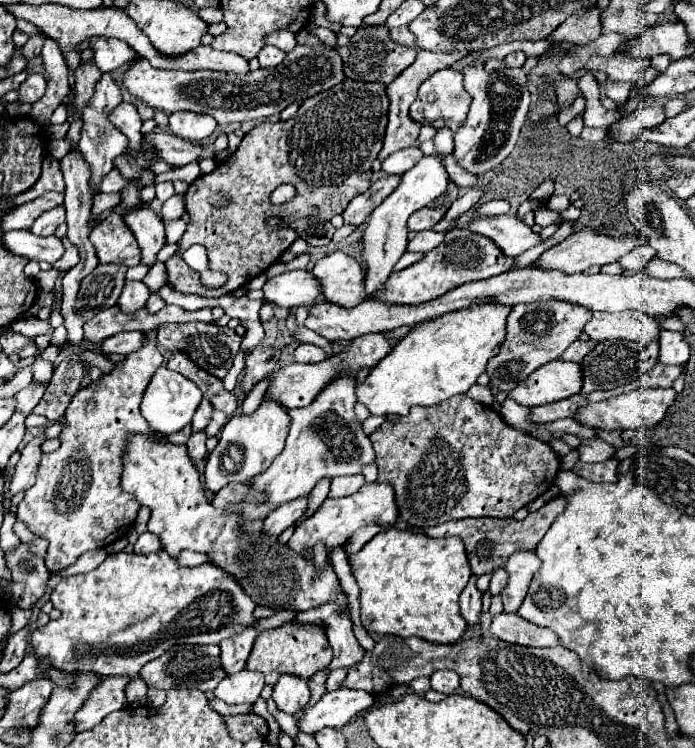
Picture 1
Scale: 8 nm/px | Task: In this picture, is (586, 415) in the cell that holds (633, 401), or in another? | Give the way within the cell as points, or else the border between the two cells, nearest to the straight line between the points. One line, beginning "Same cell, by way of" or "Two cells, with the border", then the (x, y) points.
Same cell, by way of (610, 411)

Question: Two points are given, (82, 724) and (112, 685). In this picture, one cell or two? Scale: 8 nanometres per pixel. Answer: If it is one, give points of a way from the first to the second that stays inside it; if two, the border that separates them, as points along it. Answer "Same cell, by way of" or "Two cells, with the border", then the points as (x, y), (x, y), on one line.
Same cell, by way of (84, 724), (89, 717)

